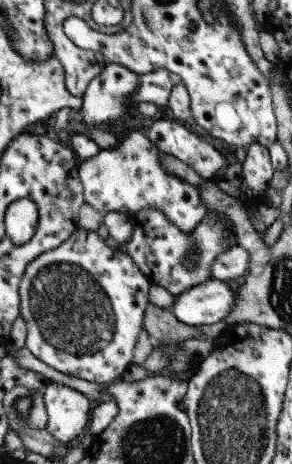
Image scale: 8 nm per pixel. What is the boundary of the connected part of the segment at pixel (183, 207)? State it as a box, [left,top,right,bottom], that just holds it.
[78,134,211,235]

